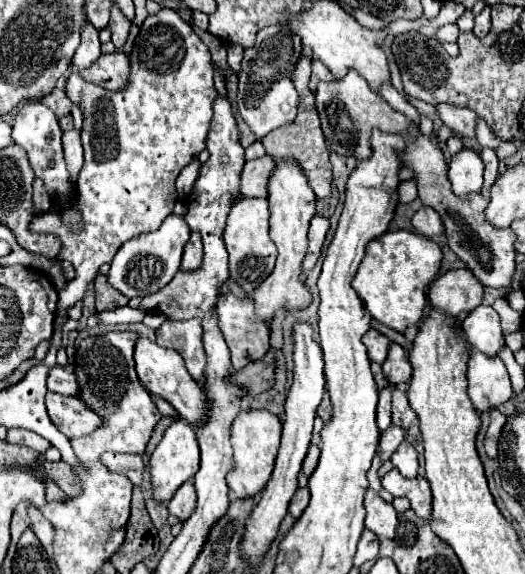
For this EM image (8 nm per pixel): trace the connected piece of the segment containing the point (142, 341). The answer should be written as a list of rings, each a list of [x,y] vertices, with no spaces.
[[[140,337],[138,343],[136,343],[134,361],[136,361],[136,373],[138,373],[140,381],[142,381],[142,385],[144,385],[150,393],[166,399],[166,401],[180,413],[180,417],[182,417],[186,423],[190,423],[190,425],[196,427],[196,425],[204,419],[204,415],[208,413],[206,393],[204,393],[204,391],[200,389],[200,385],[188,375],[184,363],[182,363],[182,357],[178,355],[178,351],[166,351],[164,347],[158,347],[156,343],[148,341],[146,337]]]

